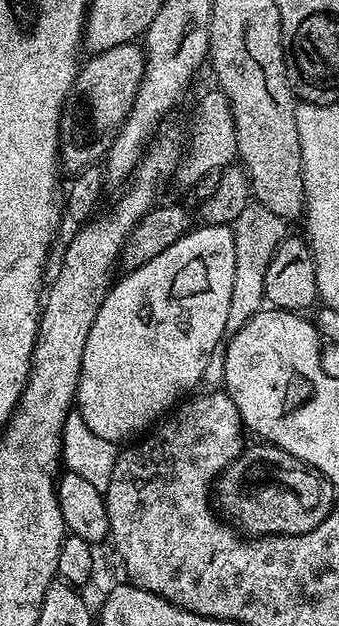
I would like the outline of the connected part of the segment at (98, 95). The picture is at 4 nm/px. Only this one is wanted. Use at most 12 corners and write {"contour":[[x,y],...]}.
{"contour":[[138,44],[88,56],[61,121],[74,175],[106,158],[147,66]]}

